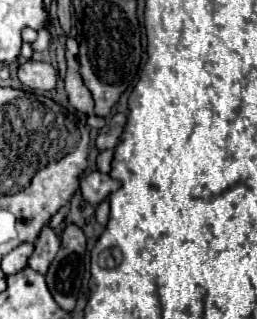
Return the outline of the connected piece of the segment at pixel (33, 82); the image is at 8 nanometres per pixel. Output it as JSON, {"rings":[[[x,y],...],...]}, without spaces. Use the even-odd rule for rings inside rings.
{"rings":[[[38,61],[22,63],[18,67],[18,77],[24,87],[40,91],[52,91],[58,83],[58,71],[50,63],[38,63]]]}

